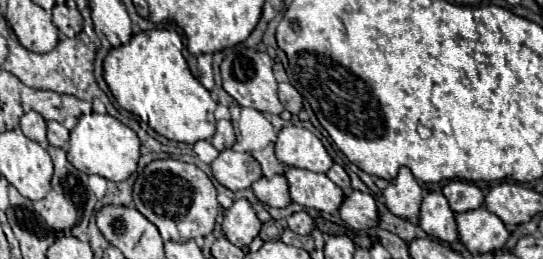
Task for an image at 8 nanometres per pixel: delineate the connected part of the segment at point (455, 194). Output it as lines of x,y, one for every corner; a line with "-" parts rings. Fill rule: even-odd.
452,180
442,188
452,212
468,212
468,210
476,210
484,204
484,196
480,192
480,188
476,188
470,182
462,182
462,180

